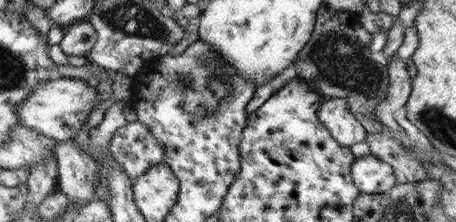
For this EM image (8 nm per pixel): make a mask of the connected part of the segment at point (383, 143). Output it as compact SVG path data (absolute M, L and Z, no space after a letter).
M389 131L367 133L364 141L368 144L369 151L374 157L391 167L396 184L427 179L423 169L419 169L419 163L411 157L409 151L403 149L403 146Z

